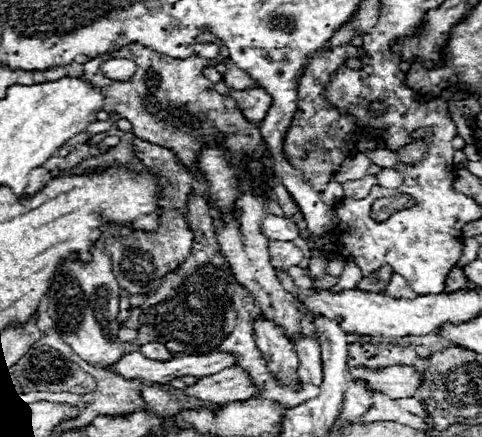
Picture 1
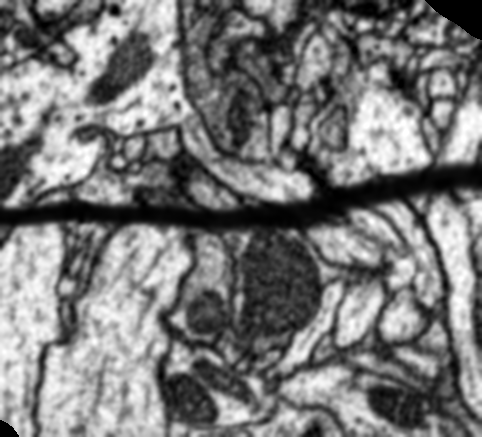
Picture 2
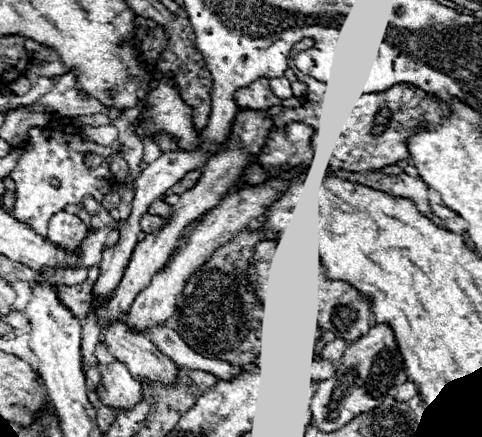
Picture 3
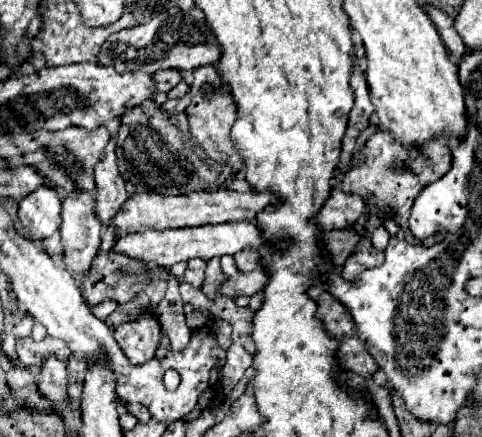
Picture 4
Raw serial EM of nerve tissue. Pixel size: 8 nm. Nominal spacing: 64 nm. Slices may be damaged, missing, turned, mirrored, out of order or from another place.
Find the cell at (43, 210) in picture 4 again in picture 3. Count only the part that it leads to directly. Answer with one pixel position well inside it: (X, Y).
(118, 388)

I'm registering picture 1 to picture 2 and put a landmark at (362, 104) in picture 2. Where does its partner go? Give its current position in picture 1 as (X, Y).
(420, 213)

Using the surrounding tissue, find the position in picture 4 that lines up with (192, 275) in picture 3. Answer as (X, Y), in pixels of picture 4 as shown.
(179, 196)

